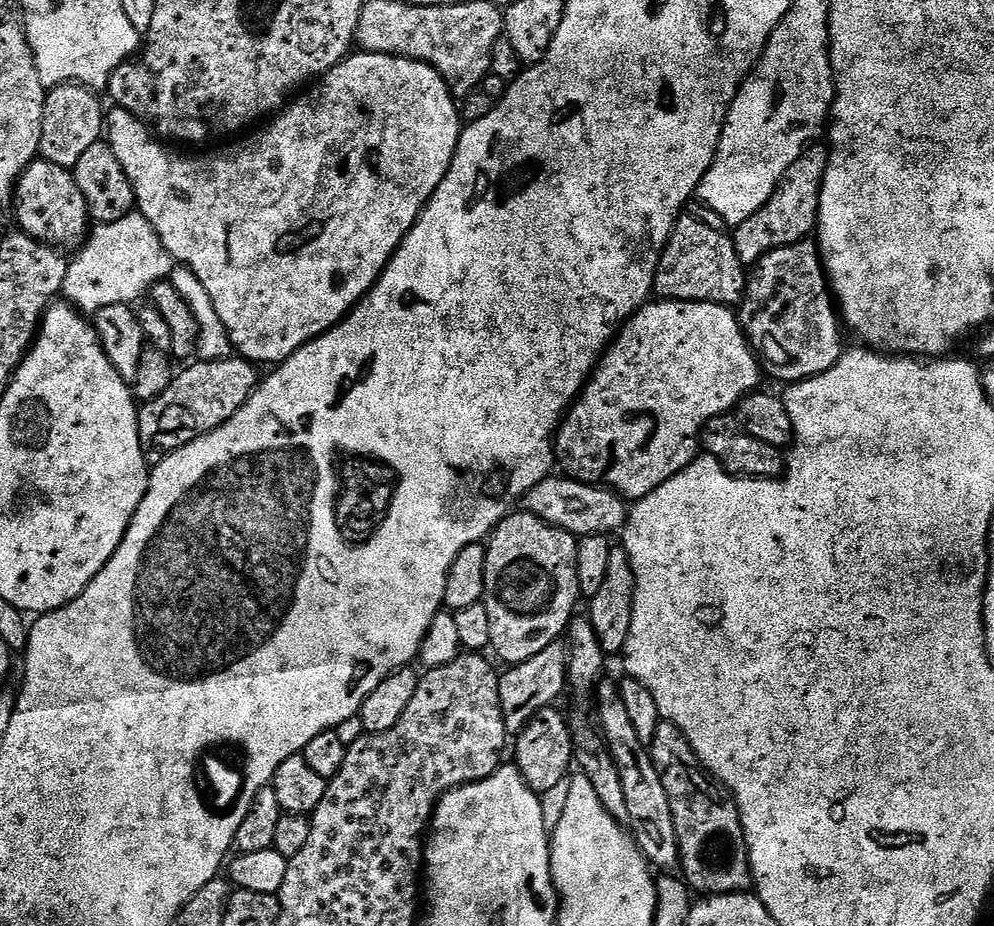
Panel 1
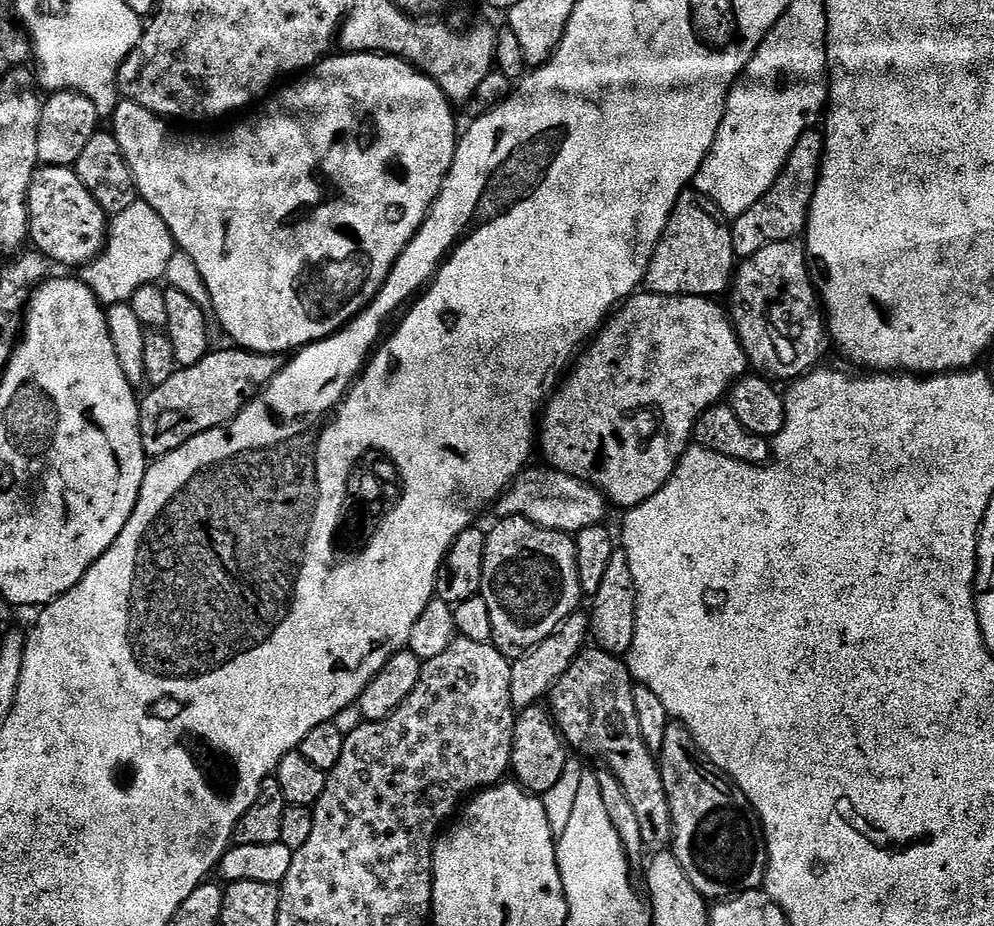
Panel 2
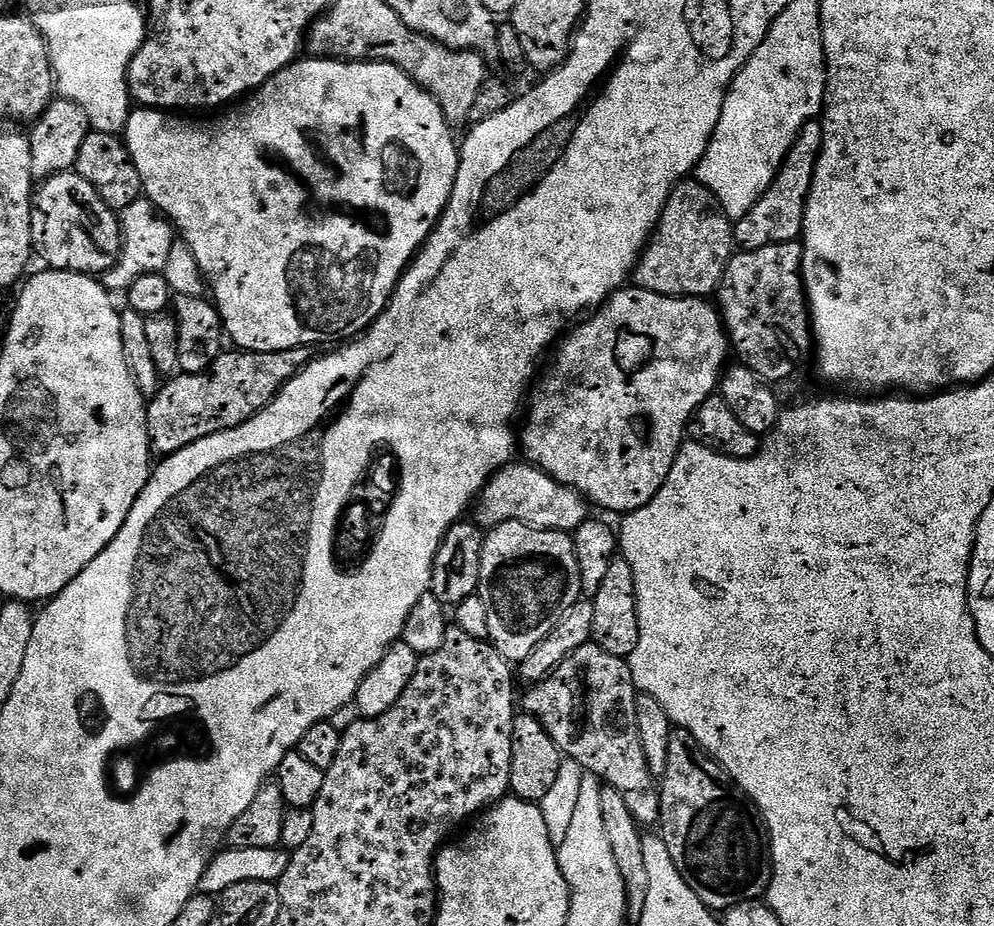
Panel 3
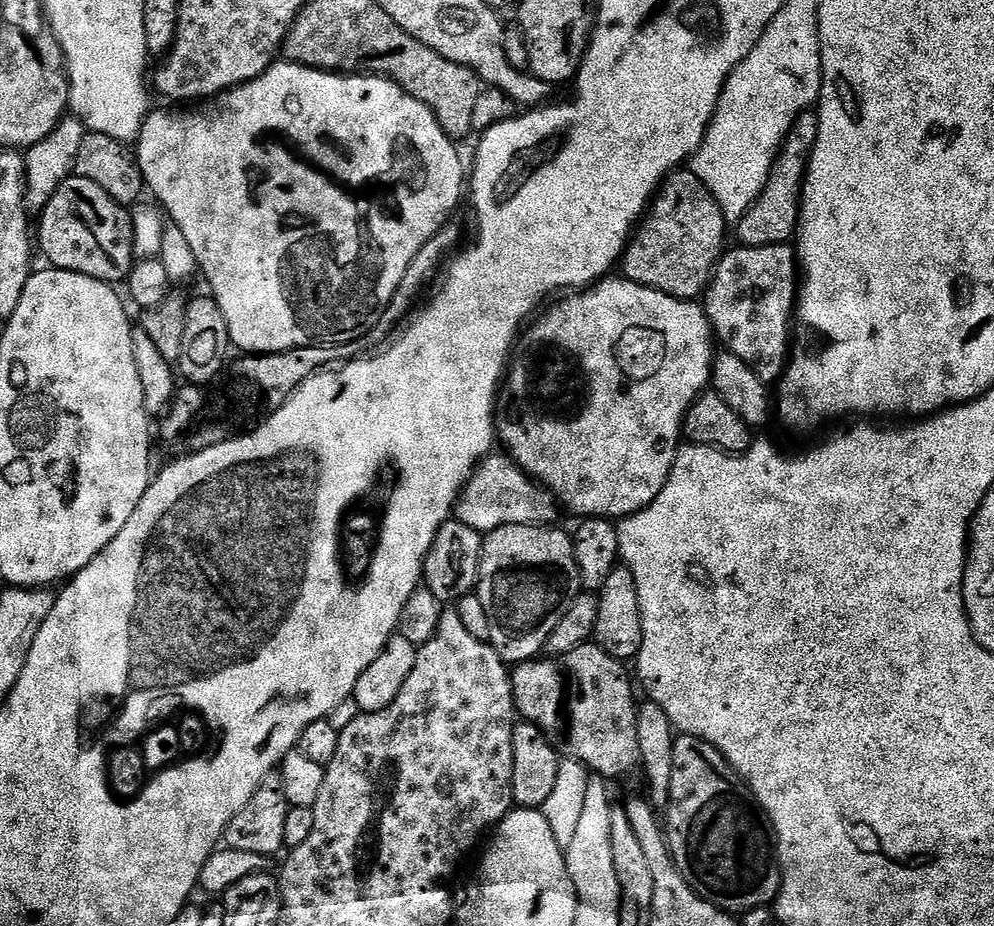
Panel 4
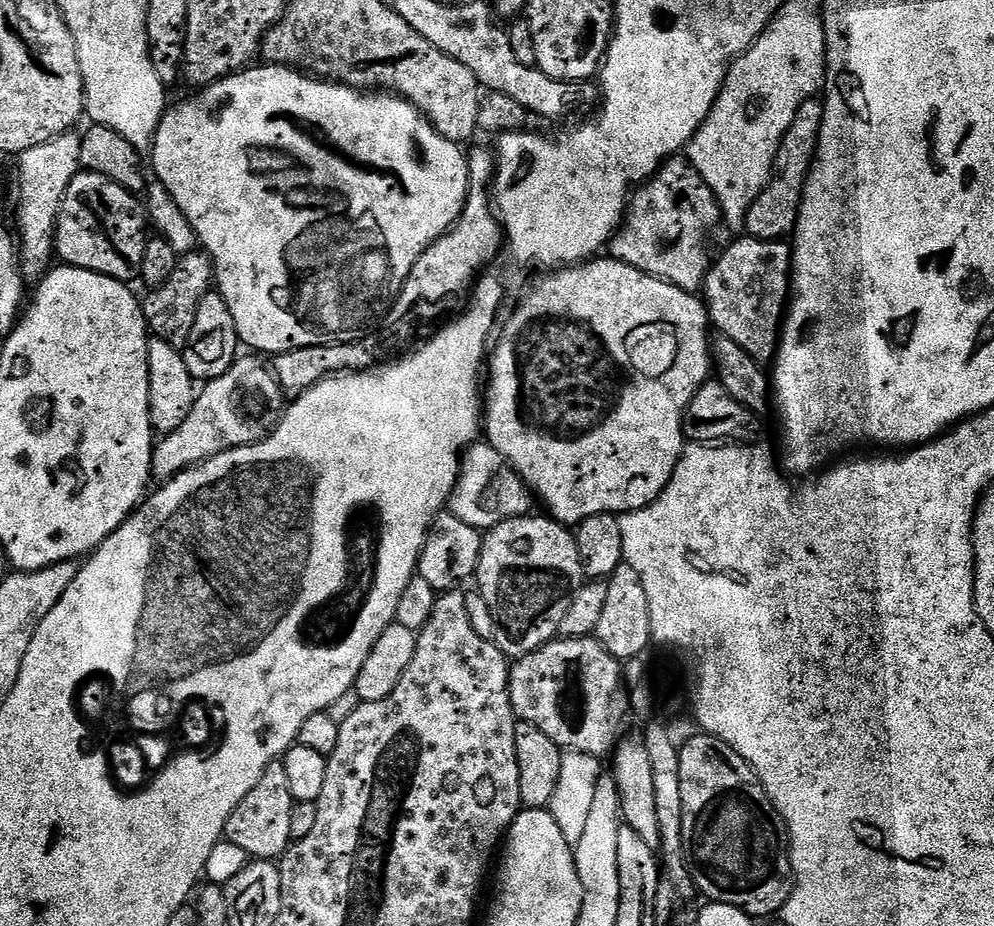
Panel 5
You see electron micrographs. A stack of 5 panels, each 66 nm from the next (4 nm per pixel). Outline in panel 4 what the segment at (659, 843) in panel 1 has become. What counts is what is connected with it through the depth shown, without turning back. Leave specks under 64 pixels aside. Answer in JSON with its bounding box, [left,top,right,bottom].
[512,642,641,781]

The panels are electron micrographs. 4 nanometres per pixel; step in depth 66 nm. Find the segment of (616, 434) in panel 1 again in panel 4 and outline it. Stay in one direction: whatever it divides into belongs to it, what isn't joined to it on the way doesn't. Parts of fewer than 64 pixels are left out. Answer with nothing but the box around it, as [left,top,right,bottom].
[498,278,714,518]

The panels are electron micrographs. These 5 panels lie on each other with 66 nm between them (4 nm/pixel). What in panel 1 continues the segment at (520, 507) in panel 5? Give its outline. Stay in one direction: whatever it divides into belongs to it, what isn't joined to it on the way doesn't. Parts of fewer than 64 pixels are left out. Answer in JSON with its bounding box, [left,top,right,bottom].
[522,474,630,538]

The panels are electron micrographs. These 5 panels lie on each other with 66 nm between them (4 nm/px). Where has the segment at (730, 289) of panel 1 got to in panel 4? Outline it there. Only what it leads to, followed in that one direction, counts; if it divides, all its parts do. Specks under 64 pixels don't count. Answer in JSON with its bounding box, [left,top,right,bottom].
[622,169,724,301]

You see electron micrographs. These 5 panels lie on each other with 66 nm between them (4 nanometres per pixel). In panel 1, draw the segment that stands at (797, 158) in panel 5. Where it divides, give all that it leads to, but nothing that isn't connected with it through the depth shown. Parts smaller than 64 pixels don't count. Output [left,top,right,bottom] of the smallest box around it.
[731,142,829,265]

